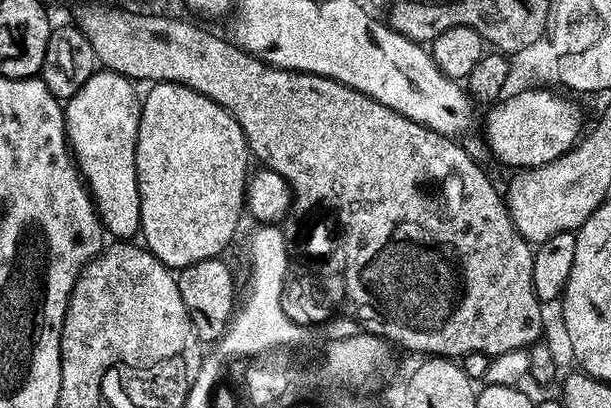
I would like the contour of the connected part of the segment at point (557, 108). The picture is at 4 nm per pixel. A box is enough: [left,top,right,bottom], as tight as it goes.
[487,89,583,172]

